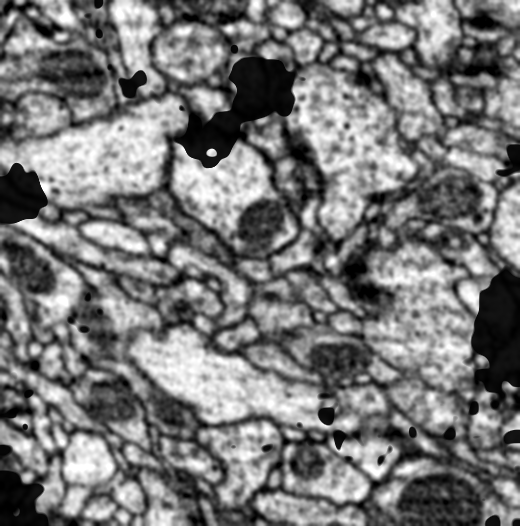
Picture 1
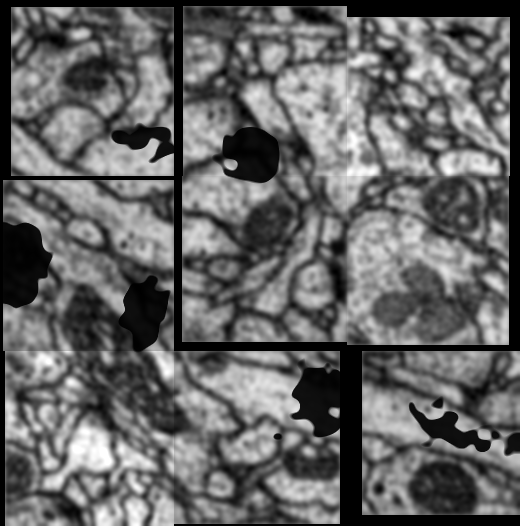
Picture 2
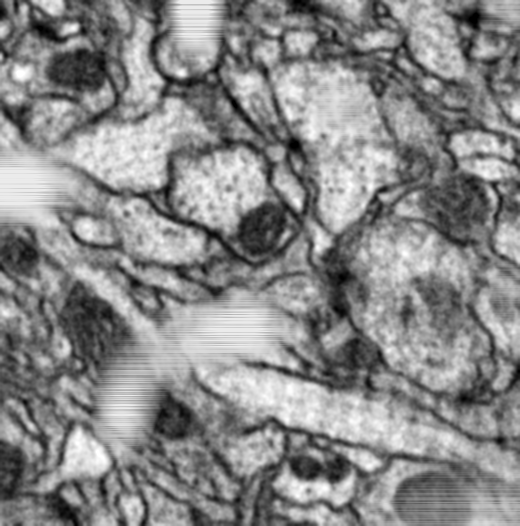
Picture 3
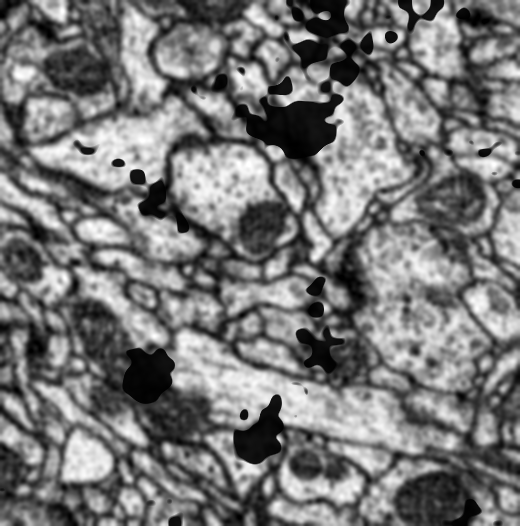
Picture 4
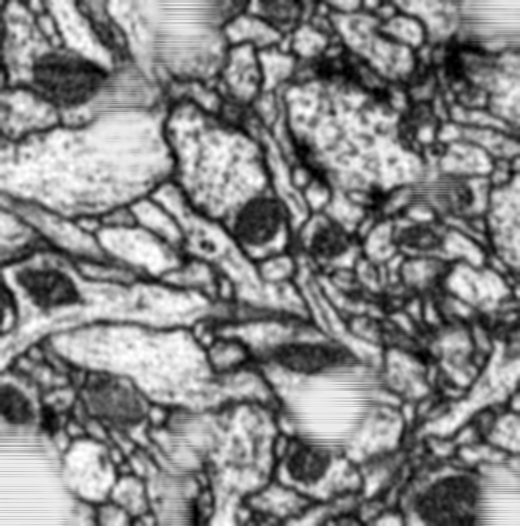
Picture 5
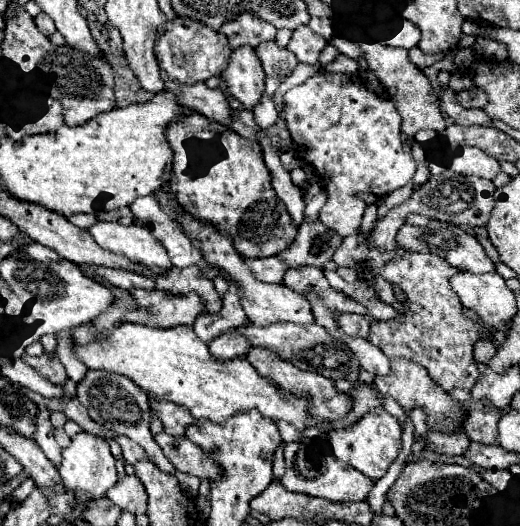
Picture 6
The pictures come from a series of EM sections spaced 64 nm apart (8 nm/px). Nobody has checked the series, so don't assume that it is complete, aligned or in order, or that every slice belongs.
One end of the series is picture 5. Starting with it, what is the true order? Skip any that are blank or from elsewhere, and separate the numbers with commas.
5, 6, 1, 4, 3, 2

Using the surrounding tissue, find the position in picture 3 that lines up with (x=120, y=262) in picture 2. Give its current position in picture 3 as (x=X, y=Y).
(x=118, y=258)

